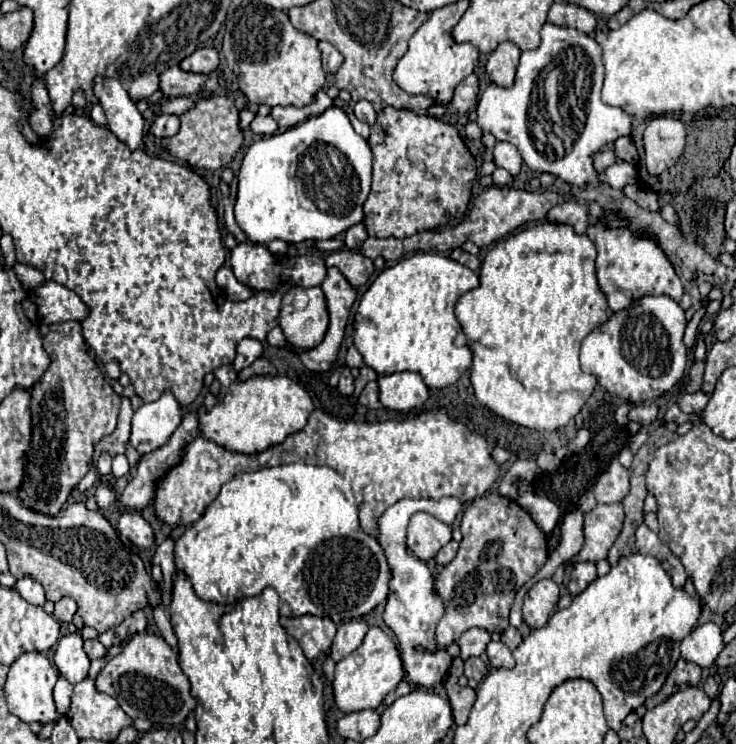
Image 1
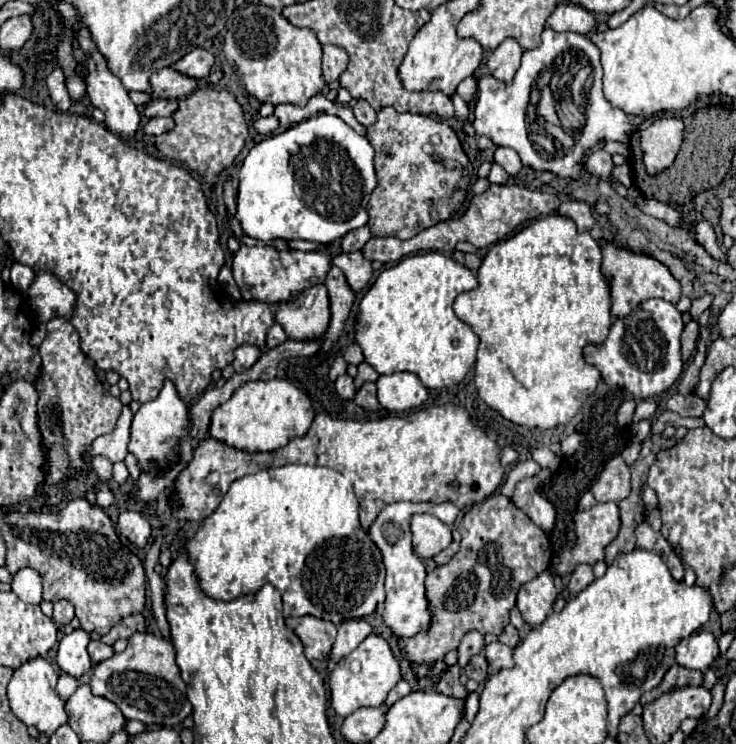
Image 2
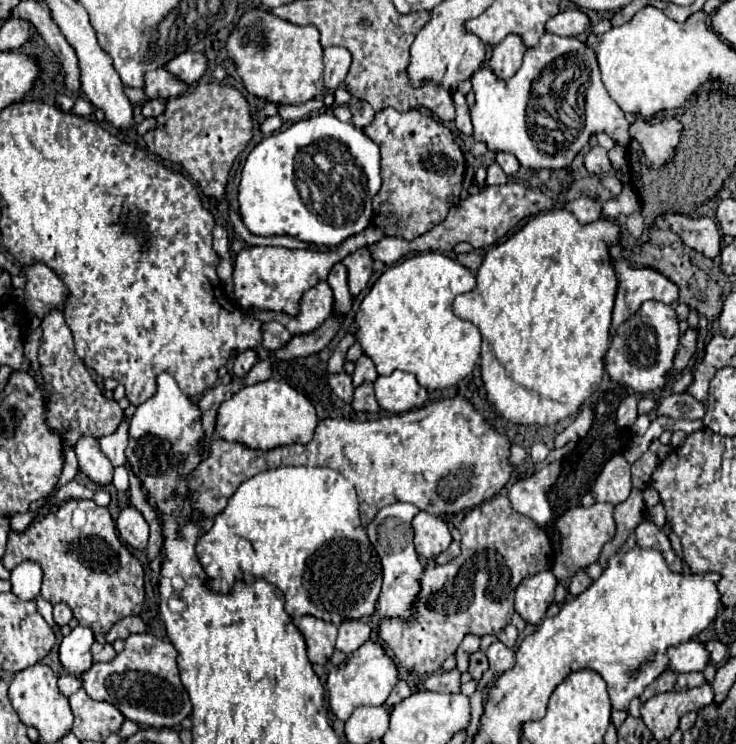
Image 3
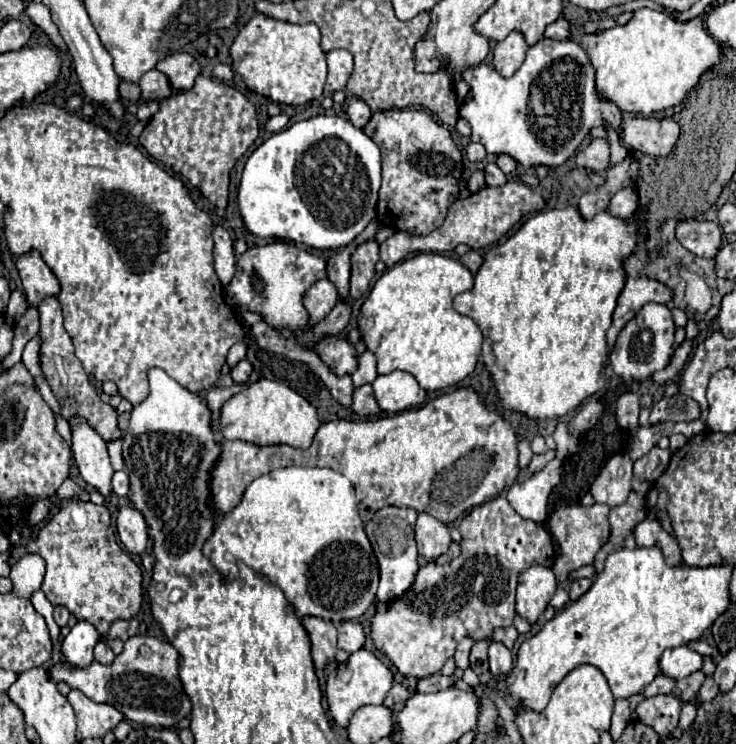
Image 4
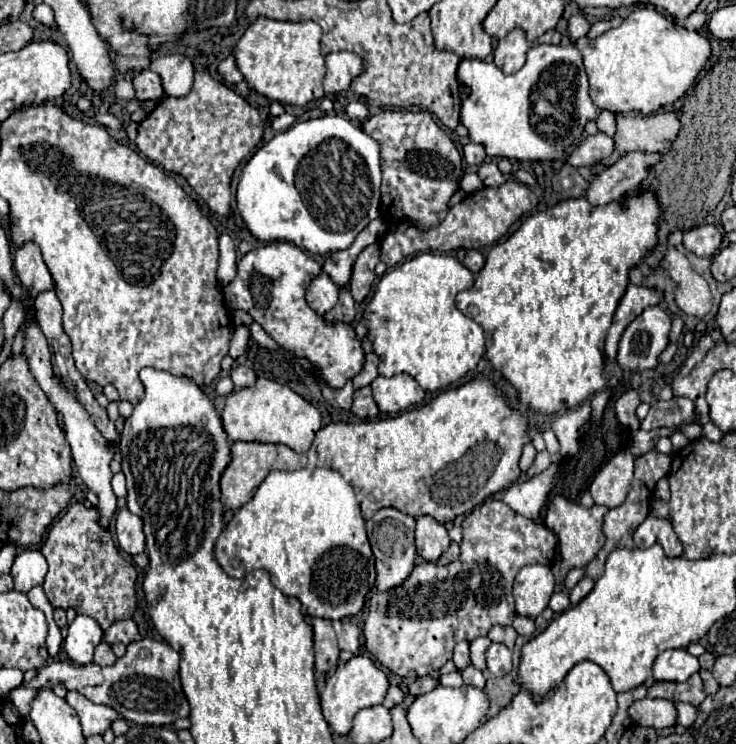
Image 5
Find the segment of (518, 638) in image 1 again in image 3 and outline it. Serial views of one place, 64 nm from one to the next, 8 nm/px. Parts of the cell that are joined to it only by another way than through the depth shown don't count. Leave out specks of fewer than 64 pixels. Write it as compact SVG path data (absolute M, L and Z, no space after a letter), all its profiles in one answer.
M508 624L508 626L498 634L498 640L504 642L508 648L514 648L516 638L518 638L518 630L516 630L512 624Z

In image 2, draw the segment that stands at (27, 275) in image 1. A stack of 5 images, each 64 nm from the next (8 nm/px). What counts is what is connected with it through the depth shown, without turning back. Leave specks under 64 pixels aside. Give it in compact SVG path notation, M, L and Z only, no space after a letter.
M14 262L12 268L10 268L10 278L12 278L12 286L18 292L26 292L30 288L30 284L34 282L36 272L30 266L24 266L20 262Z

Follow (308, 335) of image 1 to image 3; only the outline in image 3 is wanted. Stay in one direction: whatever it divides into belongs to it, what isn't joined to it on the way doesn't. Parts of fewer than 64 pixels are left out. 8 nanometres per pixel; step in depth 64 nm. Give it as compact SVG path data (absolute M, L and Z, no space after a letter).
M318 282L314 288L304 292L300 300L300 312L296 316L272 311L255 311L254 316L262 322L278 320L282 326L286 326L286 330L292 336L296 336L296 334L310 334L320 324L324 324L332 316L332 306L334 296L330 286L326 282Z

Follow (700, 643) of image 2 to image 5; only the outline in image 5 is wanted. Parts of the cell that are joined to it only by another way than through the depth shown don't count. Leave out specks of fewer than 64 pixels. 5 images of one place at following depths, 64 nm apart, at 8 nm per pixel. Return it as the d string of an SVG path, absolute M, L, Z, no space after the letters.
M684 648L664 650L654 662L654 682L686 682L698 670L698 658L688 654Z

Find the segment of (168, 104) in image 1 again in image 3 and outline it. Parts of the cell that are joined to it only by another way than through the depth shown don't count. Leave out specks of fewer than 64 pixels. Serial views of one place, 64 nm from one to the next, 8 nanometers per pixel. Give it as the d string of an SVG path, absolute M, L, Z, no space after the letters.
M149 99L148 102L144 102L142 110L144 110L144 116L146 118L156 118L164 112L166 108L166 102L160 99Z

